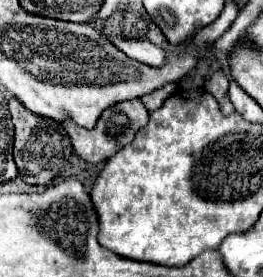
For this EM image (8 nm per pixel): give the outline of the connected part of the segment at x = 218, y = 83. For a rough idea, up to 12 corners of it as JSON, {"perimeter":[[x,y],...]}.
{"perimeter":[[221,71],[207,77],[203,87],[219,101],[223,115],[233,113],[227,99],[229,79]]}

